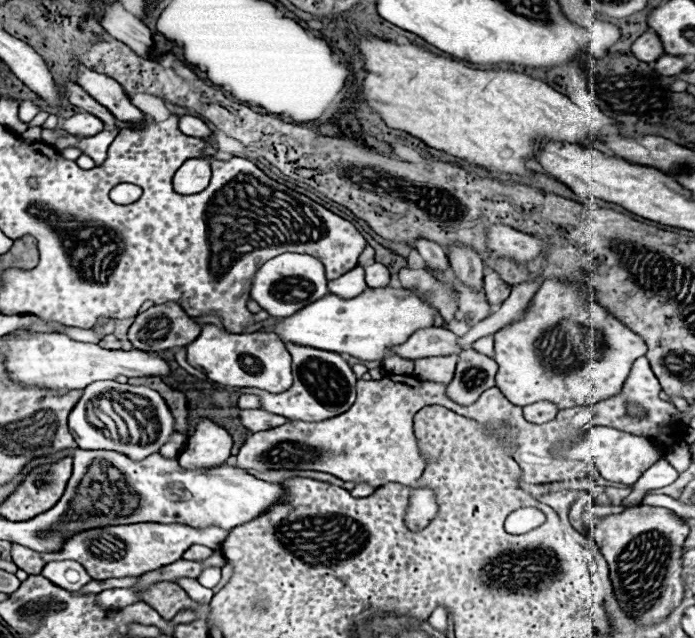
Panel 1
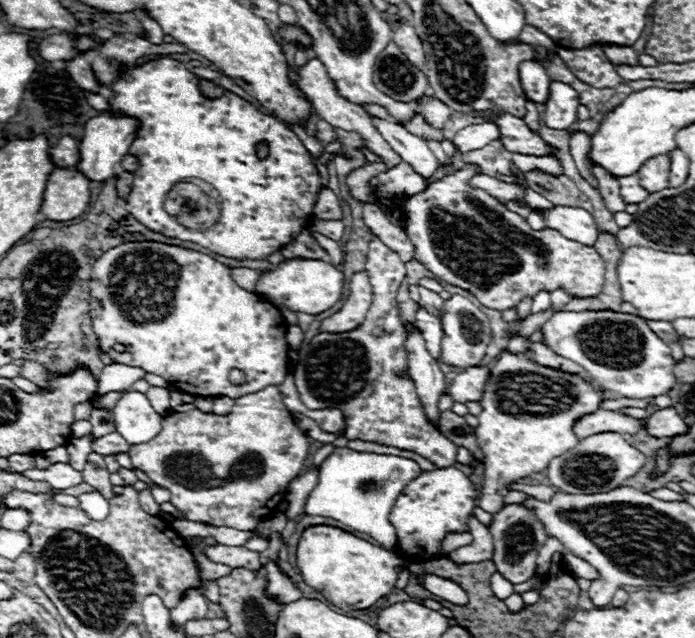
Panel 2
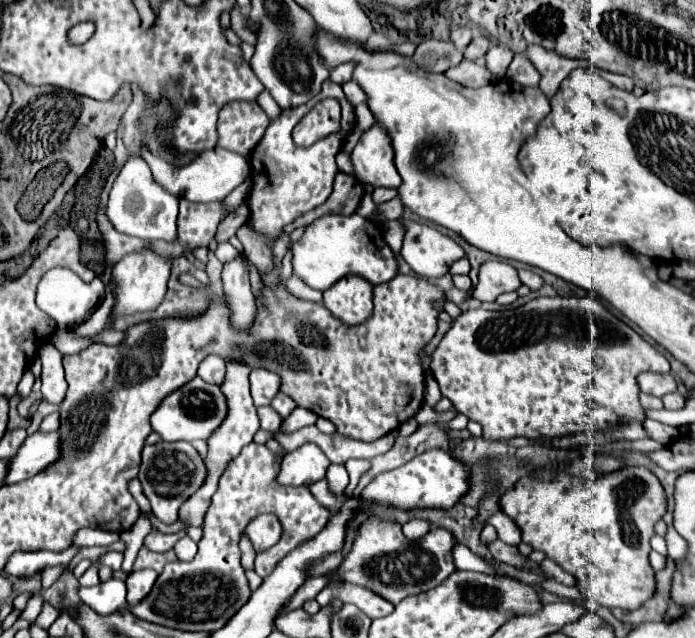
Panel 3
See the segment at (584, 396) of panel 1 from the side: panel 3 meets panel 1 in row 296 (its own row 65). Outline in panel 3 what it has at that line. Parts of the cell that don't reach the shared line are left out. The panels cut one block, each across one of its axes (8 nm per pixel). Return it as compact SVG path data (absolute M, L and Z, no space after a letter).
M530 44L524 50L524 56L534 64L534 68L540 72L540 90L550 98L554 96L554 92L560 88L562 80L578 66L586 66L590 68L590 62L586 60L572 60L572 58L564 58L560 54L556 54L554 50L546 50L538 44Z

